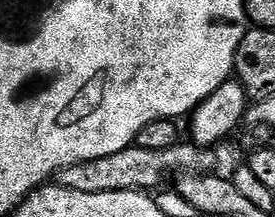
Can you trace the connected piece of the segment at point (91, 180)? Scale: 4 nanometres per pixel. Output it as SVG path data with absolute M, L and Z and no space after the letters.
M178 142L167 150L147 150L130 146L107 158L95 158L67 166L57 173L55 180L67 190L79 190L79 194L111 194L112 192L145 192L157 188L165 179L183 172L209 174L214 171L213 155L208 148L198 148L192 142Z

